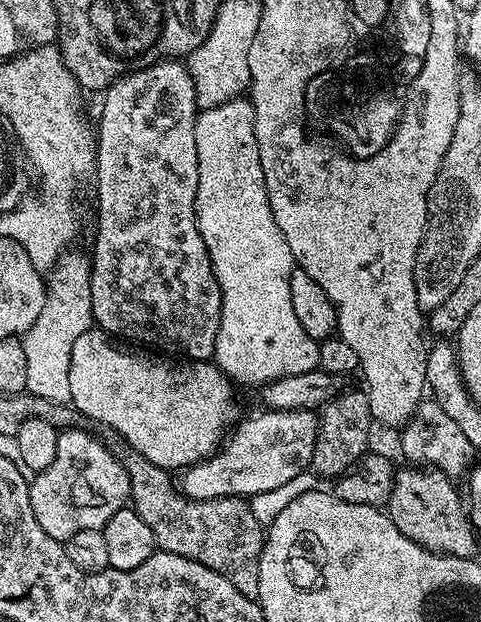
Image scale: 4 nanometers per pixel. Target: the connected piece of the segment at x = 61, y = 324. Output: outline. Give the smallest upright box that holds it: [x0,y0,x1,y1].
[22,251,93,404]

